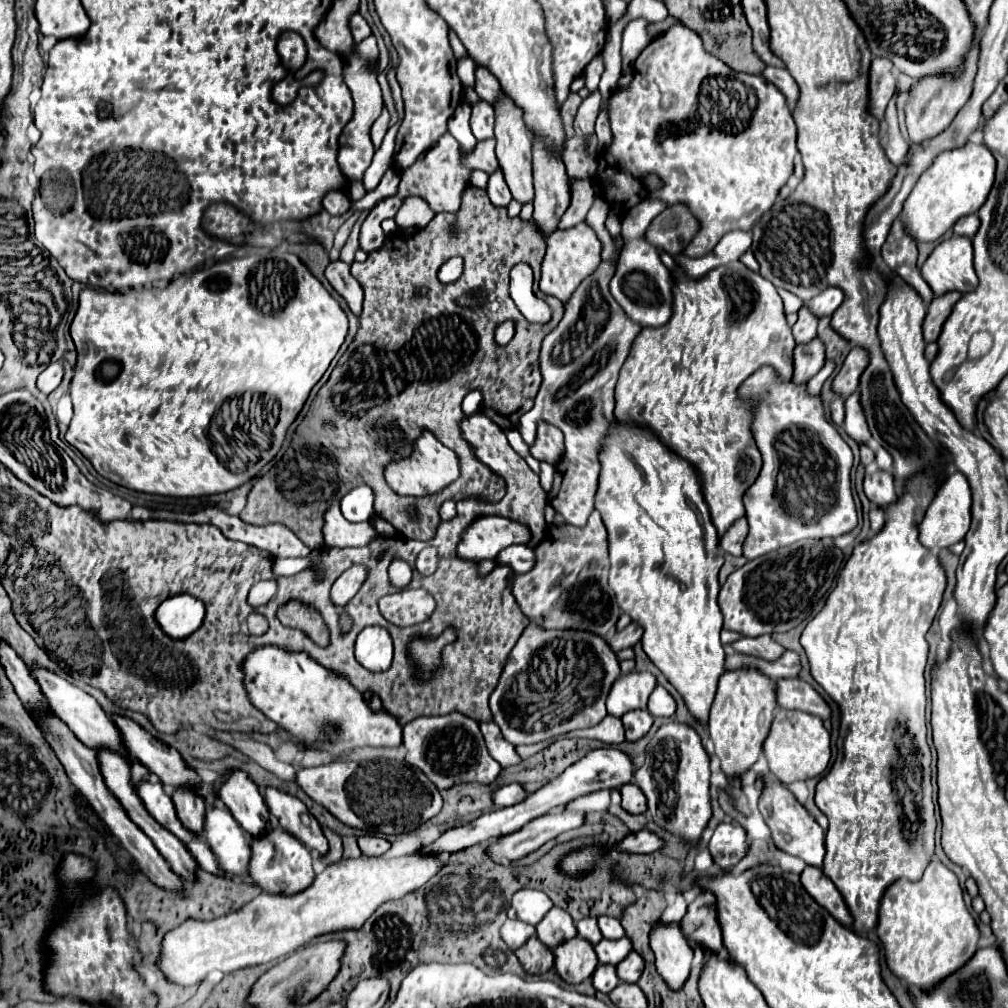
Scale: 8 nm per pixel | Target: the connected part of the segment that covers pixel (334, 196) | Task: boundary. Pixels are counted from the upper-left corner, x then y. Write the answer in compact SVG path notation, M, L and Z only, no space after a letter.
M336 191L336 193L328 193L326 199L324 199L324 209L330 213L330 215L342 215L348 211L348 199L342 191Z

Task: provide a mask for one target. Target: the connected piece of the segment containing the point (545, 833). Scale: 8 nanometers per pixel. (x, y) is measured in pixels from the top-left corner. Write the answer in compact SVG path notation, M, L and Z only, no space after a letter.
M564 807L560 811L536 817L520 831L504 835L498 845L488 847L488 855L492 857L492 861L498 861L498 863L502 861L510 863L510 861L522 859L524 855L536 851L538 847L558 837L560 833L582 827L584 821L586 821L586 811Z

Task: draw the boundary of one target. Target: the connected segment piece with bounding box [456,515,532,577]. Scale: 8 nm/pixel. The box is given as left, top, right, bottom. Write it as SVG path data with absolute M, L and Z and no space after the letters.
M480 517L474 521L466 533L460 537L456 545L456 553L462 559L480 559L478 575L486 577L496 563L492 561L496 553L508 545L528 545L532 539L530 529L526 525L506 519L506 517Z

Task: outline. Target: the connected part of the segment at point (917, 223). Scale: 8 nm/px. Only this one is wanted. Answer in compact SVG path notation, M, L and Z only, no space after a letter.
M966 143L964 147L940 153L934 159L934 163L922 173L912 193L904 201L900 219L904 223L906 235L910 235L918 243L936 241L948 229L952 229L952 225L960 217L976 213L984 205L992 189L994 171L996 171L996 161L984 145Z

